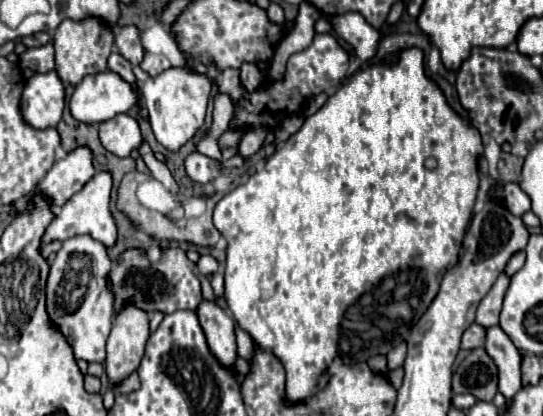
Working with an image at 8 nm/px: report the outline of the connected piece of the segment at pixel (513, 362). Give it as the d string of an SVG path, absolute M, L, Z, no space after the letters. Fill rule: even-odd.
M499 328L485 330L485 352L493 358L499 376L499 392L511 400L521 390L521 354L511 338Z

